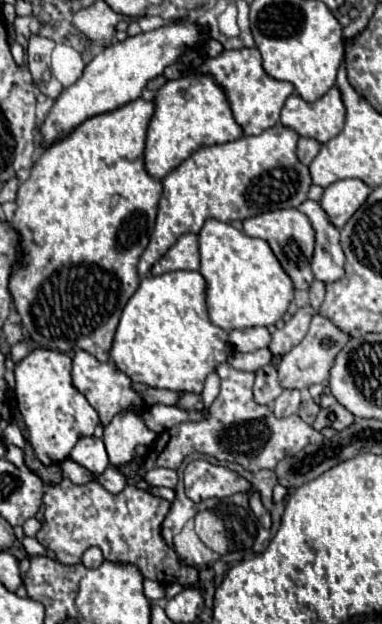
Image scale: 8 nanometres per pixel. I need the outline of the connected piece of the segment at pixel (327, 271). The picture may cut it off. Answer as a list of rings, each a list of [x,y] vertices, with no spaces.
[[[305,200],[299,210],[311,220],[315,228],[315,254],[311,260],[311,268],[315,274],[315,280],[321,280],[325,284],[337,282],[345,276],[345,254],[339,244],[339,230],[329,222],[325,212],[321,210],[319,202]]]

